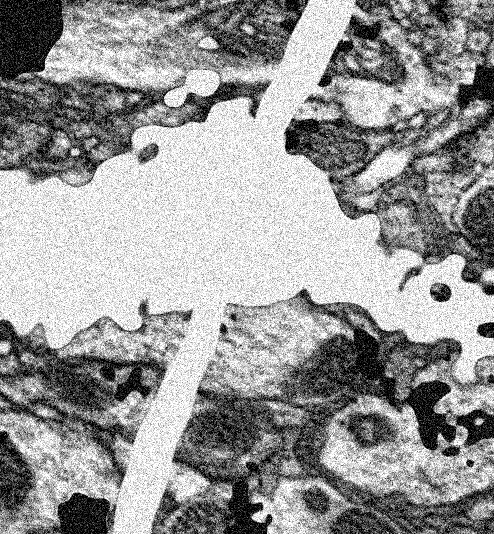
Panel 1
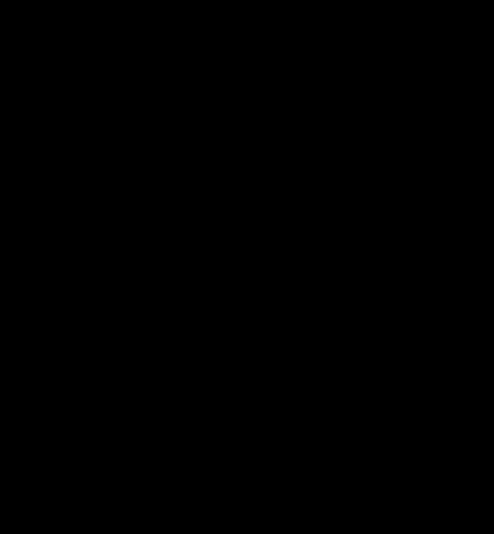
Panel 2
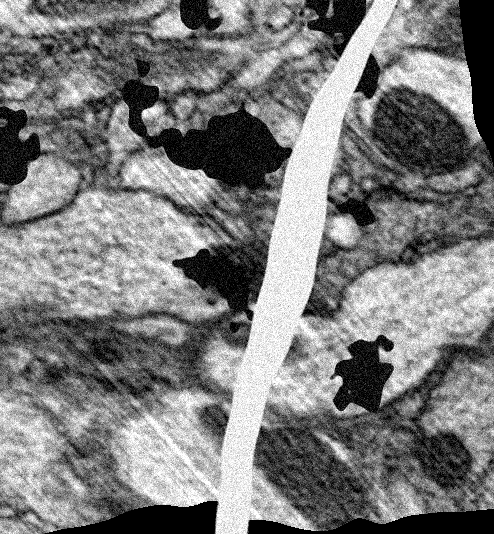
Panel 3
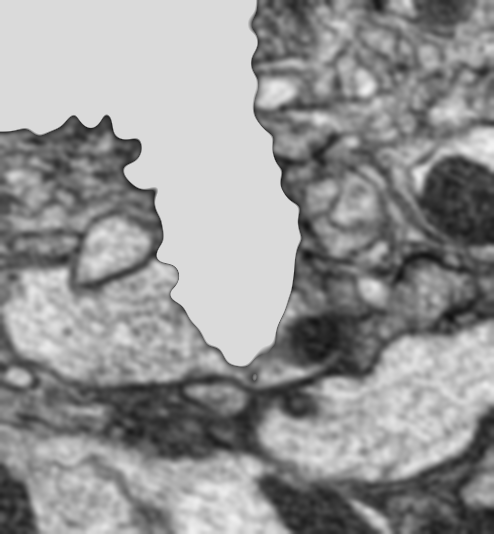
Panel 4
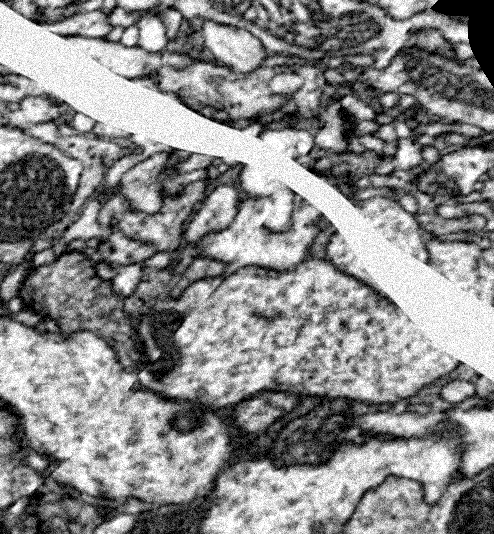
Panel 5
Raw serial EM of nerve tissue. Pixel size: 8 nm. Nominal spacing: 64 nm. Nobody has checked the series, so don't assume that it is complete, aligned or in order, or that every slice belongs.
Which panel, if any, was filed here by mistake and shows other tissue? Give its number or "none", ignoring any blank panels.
none

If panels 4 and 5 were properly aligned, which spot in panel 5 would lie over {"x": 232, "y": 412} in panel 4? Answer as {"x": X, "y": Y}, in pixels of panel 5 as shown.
{"x": 246, "y": 426}

